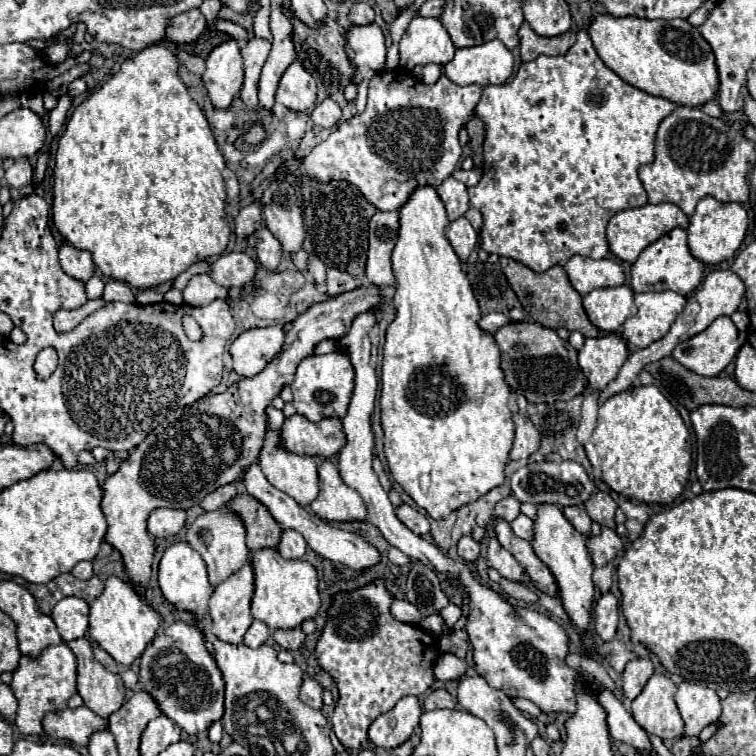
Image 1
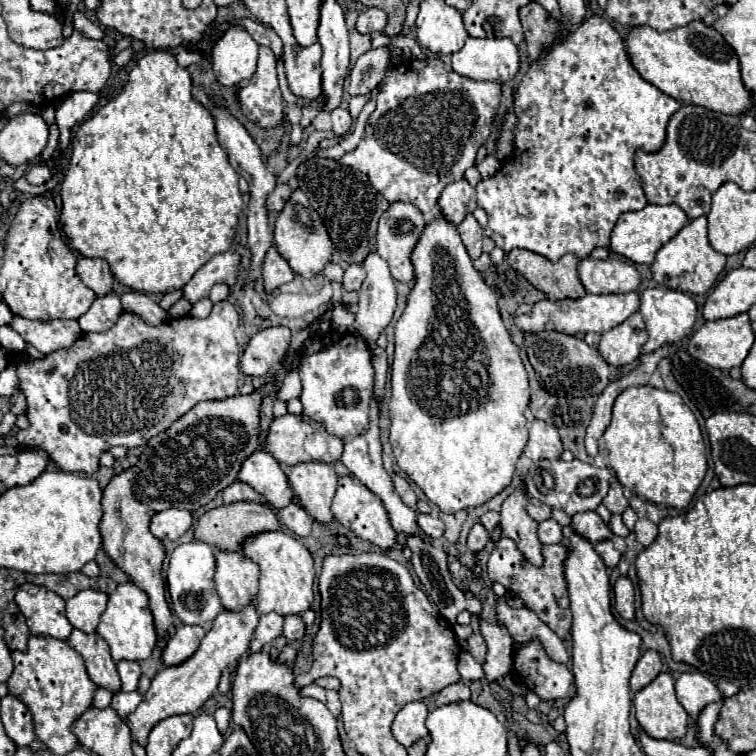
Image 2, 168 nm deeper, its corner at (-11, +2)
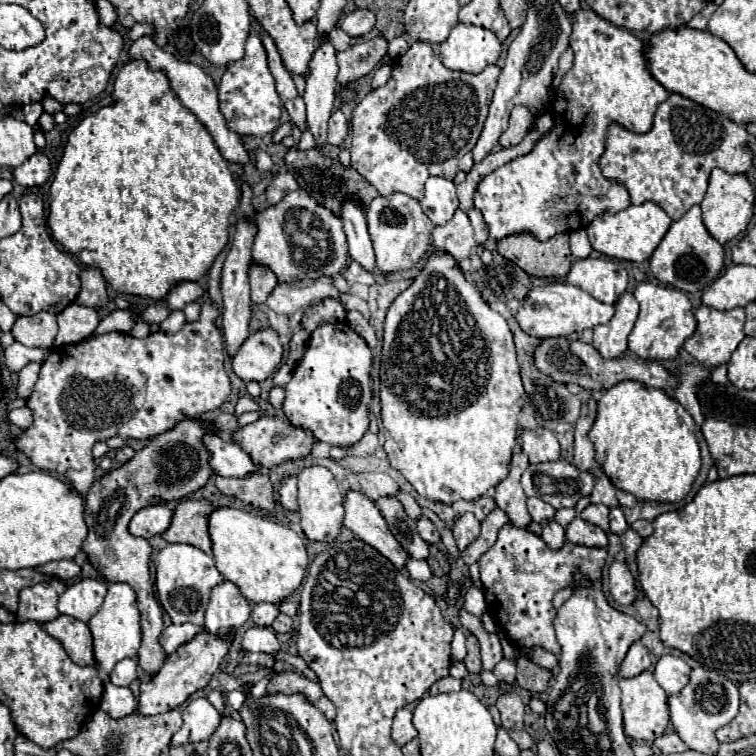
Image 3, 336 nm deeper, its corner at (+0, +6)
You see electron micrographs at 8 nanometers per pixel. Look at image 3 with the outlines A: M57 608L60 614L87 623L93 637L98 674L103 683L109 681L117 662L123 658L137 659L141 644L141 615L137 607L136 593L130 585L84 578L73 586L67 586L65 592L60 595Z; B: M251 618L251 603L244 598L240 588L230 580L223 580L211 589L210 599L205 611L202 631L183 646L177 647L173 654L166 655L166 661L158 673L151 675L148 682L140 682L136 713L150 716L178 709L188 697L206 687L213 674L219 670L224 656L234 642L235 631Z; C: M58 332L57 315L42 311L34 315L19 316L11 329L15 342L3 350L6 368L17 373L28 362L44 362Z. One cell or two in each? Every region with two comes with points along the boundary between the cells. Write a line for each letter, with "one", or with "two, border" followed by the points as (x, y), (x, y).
A: two, border (107, 583), (106, 593), (101, 606), (89, 618), (87, 623)
B: two, border (202, 629), (218, 635), (224, 634), (229, 630), (234, 631)
C: two, border (15, 341), (20, 341), (26, 346), (50, 349)

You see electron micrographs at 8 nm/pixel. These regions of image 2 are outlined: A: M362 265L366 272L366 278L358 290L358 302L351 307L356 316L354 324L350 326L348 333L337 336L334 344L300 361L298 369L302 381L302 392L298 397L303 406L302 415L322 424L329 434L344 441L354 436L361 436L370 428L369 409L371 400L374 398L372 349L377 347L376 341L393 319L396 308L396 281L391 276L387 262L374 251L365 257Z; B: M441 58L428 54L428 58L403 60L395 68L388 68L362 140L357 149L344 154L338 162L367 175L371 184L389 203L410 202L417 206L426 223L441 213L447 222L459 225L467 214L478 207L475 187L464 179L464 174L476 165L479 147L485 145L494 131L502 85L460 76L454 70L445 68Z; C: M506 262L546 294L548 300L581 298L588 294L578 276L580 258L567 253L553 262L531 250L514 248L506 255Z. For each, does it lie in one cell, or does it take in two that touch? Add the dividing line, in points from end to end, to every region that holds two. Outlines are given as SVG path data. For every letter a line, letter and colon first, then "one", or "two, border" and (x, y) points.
A: two, border (348, 333), (351, 332), (359, 337), (371, 349)
B: two, border (463, 179), (451, 181), (440, 192), (437, 200), (439, 212)
C: one

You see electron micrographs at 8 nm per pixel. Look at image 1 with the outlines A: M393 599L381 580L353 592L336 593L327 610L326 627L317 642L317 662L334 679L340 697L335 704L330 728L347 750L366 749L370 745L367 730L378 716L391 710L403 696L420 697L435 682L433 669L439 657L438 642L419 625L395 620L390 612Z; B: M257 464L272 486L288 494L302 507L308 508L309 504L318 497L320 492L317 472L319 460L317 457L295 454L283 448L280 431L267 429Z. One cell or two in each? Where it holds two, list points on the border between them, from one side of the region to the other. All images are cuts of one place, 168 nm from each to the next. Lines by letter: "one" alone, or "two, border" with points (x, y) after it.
A: one
B: one

